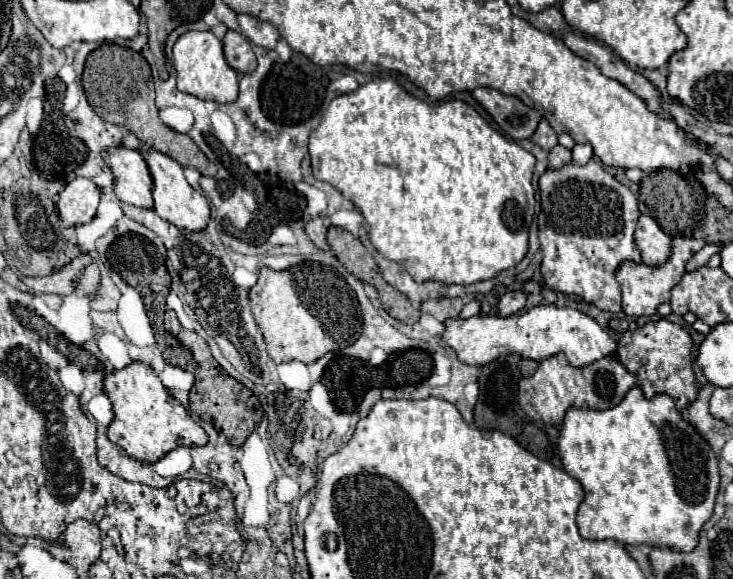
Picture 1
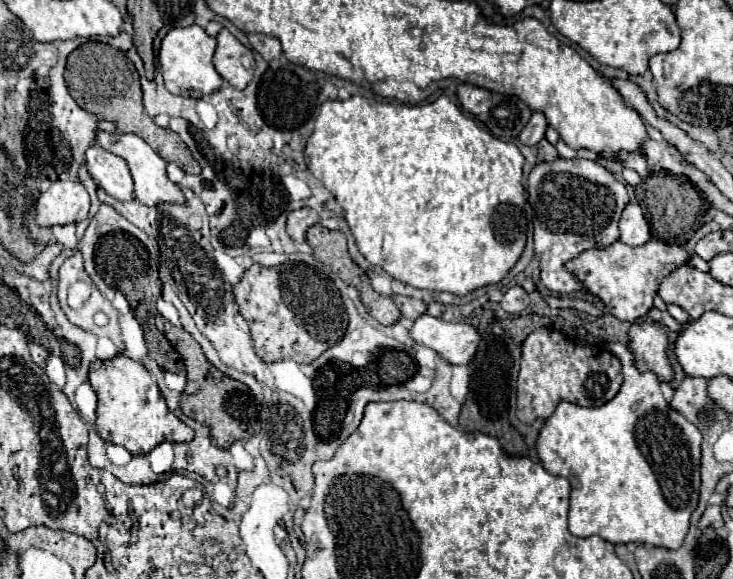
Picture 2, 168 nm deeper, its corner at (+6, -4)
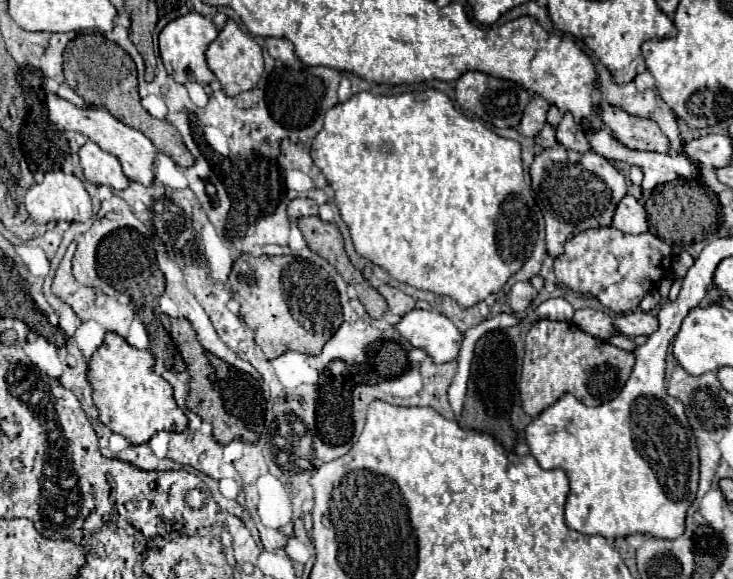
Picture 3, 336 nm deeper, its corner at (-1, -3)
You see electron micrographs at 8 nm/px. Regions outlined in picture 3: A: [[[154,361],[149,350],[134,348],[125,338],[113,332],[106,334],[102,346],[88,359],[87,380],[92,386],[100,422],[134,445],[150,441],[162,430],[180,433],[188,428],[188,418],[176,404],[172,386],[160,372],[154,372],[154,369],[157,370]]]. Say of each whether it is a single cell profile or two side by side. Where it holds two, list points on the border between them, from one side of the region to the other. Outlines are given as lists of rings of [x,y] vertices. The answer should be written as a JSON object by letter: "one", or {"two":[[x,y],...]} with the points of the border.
{"A":"one"}

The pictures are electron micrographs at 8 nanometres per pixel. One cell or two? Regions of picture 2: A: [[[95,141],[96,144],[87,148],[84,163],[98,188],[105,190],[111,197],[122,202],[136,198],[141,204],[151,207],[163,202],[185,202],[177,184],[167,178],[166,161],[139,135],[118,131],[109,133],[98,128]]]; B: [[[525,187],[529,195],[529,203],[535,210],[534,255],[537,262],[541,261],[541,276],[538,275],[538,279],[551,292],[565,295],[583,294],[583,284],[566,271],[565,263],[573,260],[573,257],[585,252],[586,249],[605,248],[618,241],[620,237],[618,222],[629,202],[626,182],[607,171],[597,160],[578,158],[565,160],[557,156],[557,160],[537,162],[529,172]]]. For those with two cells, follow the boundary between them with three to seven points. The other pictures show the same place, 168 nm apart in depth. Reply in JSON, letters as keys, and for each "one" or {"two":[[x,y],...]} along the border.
{"A":{"two":[[95,144],[120,156],[125,161],[132,179],[135,197]]},"B":"one"}

